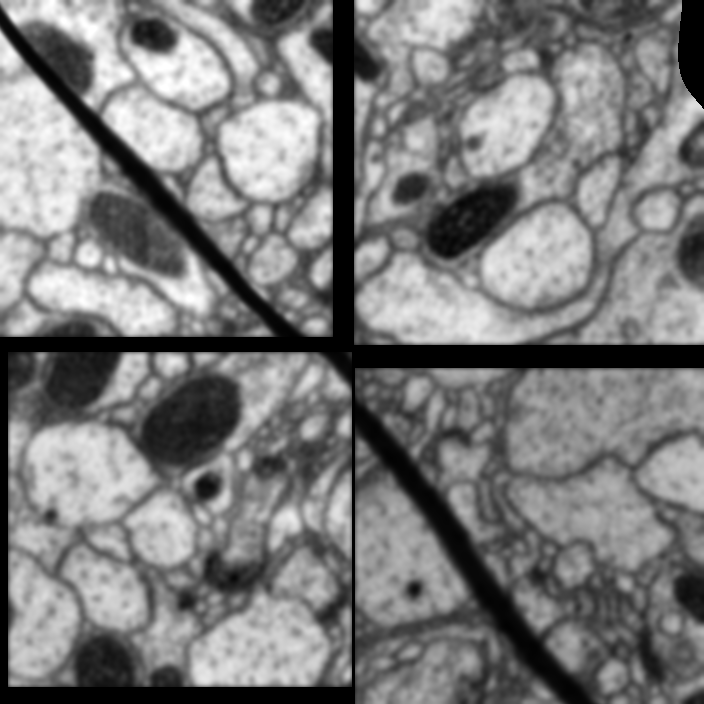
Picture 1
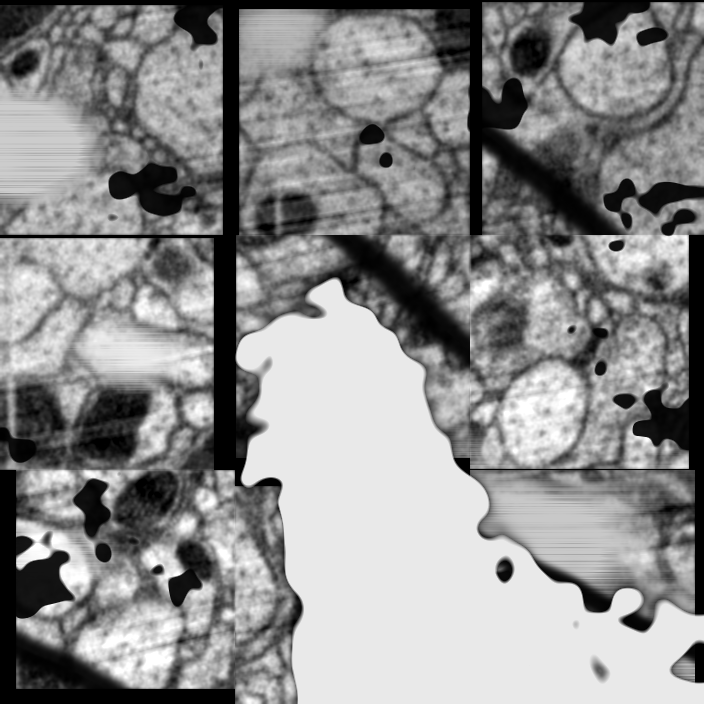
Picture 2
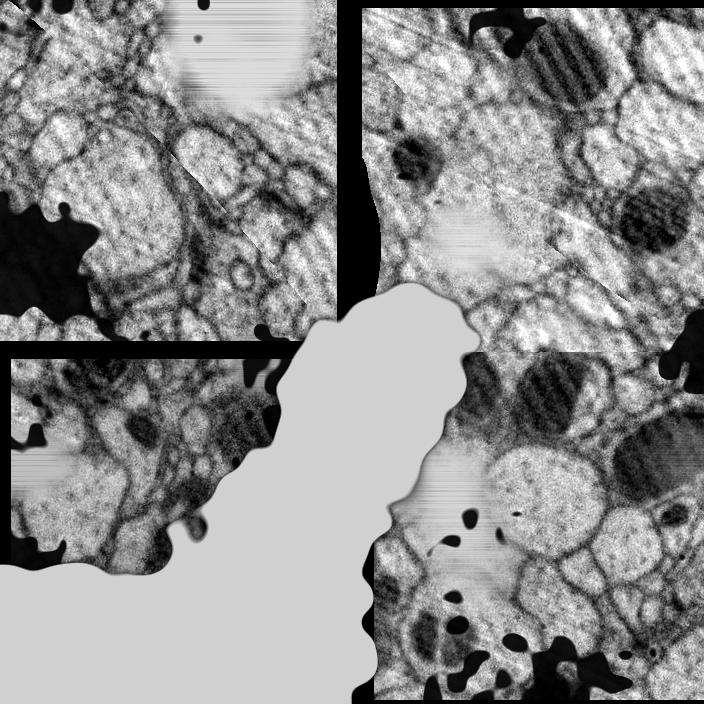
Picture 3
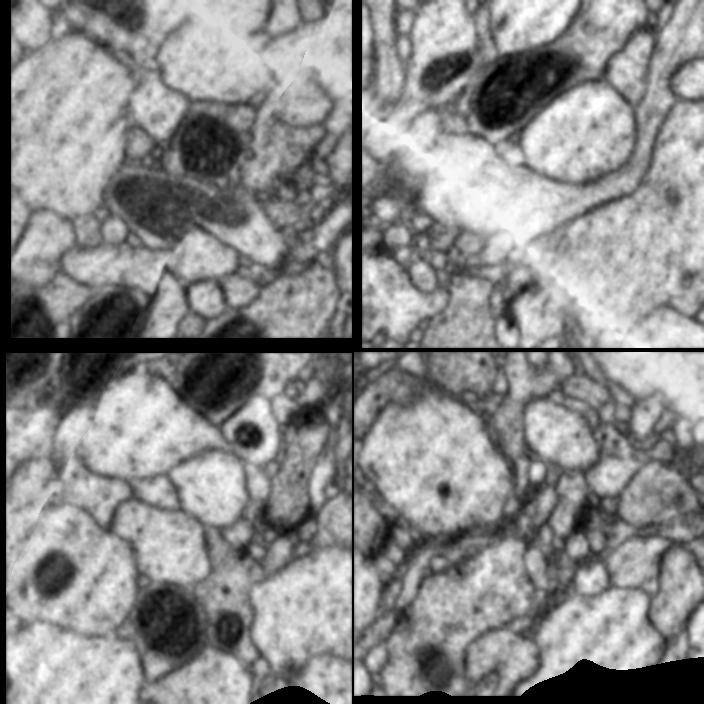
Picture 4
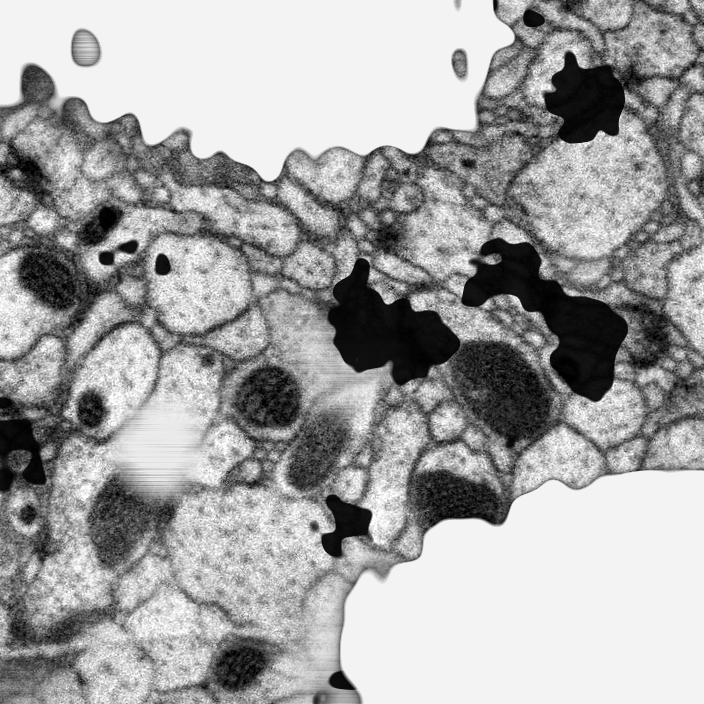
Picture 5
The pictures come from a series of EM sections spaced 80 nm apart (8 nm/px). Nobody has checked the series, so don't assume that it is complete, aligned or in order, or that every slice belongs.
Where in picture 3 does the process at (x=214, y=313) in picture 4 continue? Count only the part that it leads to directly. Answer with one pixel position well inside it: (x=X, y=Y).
(x=634, y=393)

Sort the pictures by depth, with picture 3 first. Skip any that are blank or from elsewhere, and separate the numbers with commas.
3, 2, 5, 1, 4

